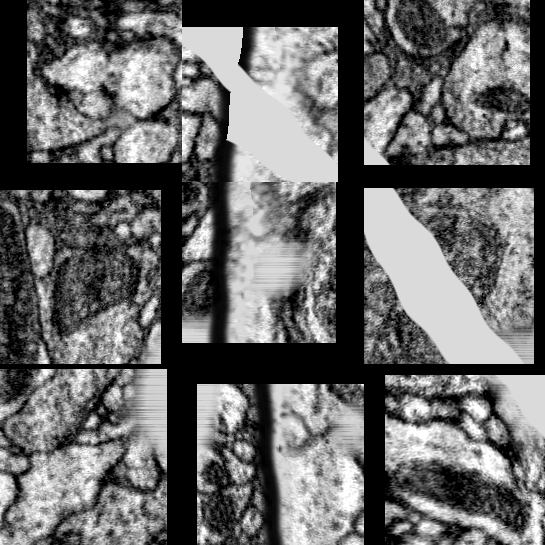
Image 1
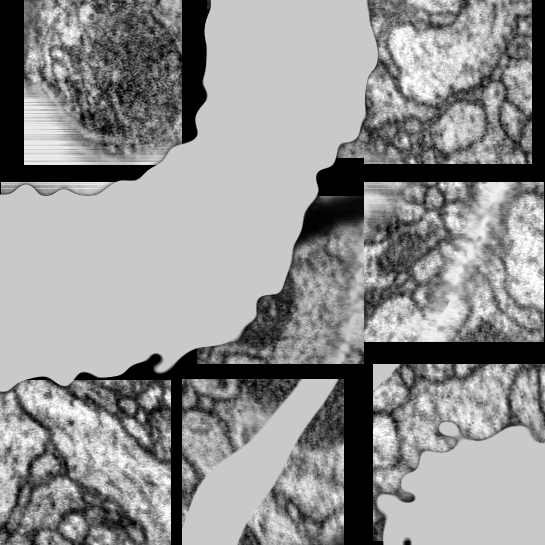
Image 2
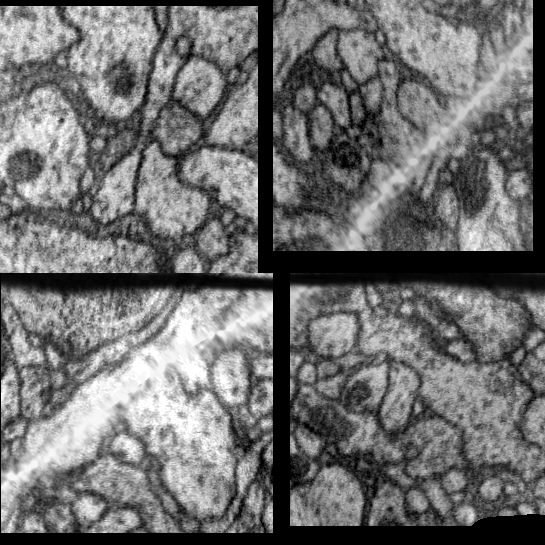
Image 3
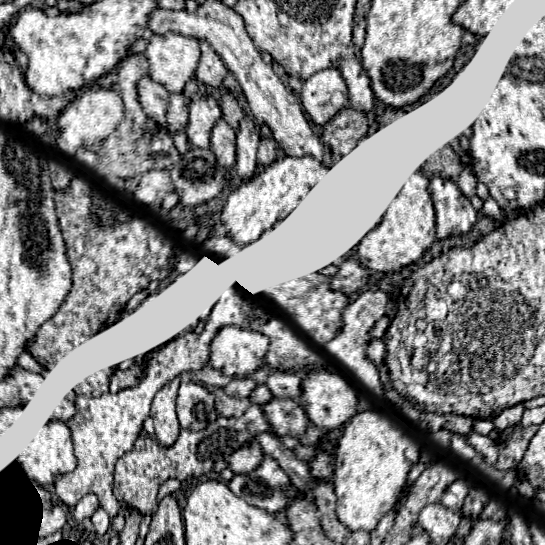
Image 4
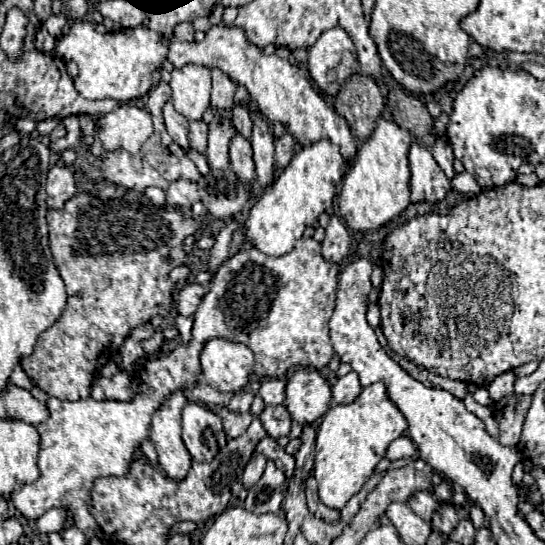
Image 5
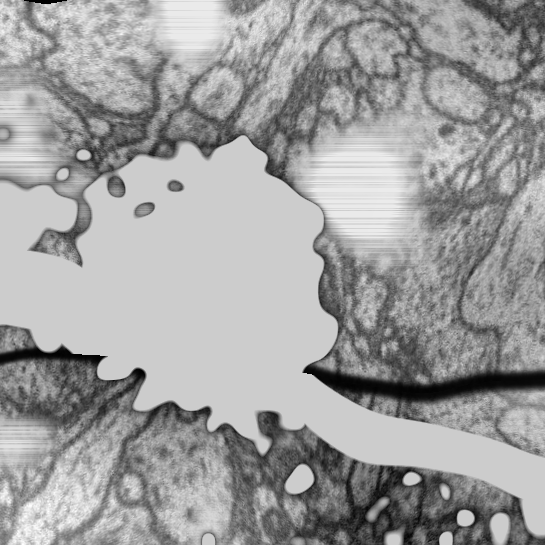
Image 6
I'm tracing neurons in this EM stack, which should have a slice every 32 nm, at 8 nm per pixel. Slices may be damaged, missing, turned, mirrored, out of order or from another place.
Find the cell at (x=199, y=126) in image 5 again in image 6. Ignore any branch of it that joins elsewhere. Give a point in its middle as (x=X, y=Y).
(x=366, y=114)

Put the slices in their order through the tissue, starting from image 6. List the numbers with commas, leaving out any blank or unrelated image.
6, 3, 2, 4, 5, 1

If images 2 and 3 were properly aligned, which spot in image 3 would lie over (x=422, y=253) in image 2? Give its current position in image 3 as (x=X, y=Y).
(x=313, y=426)

